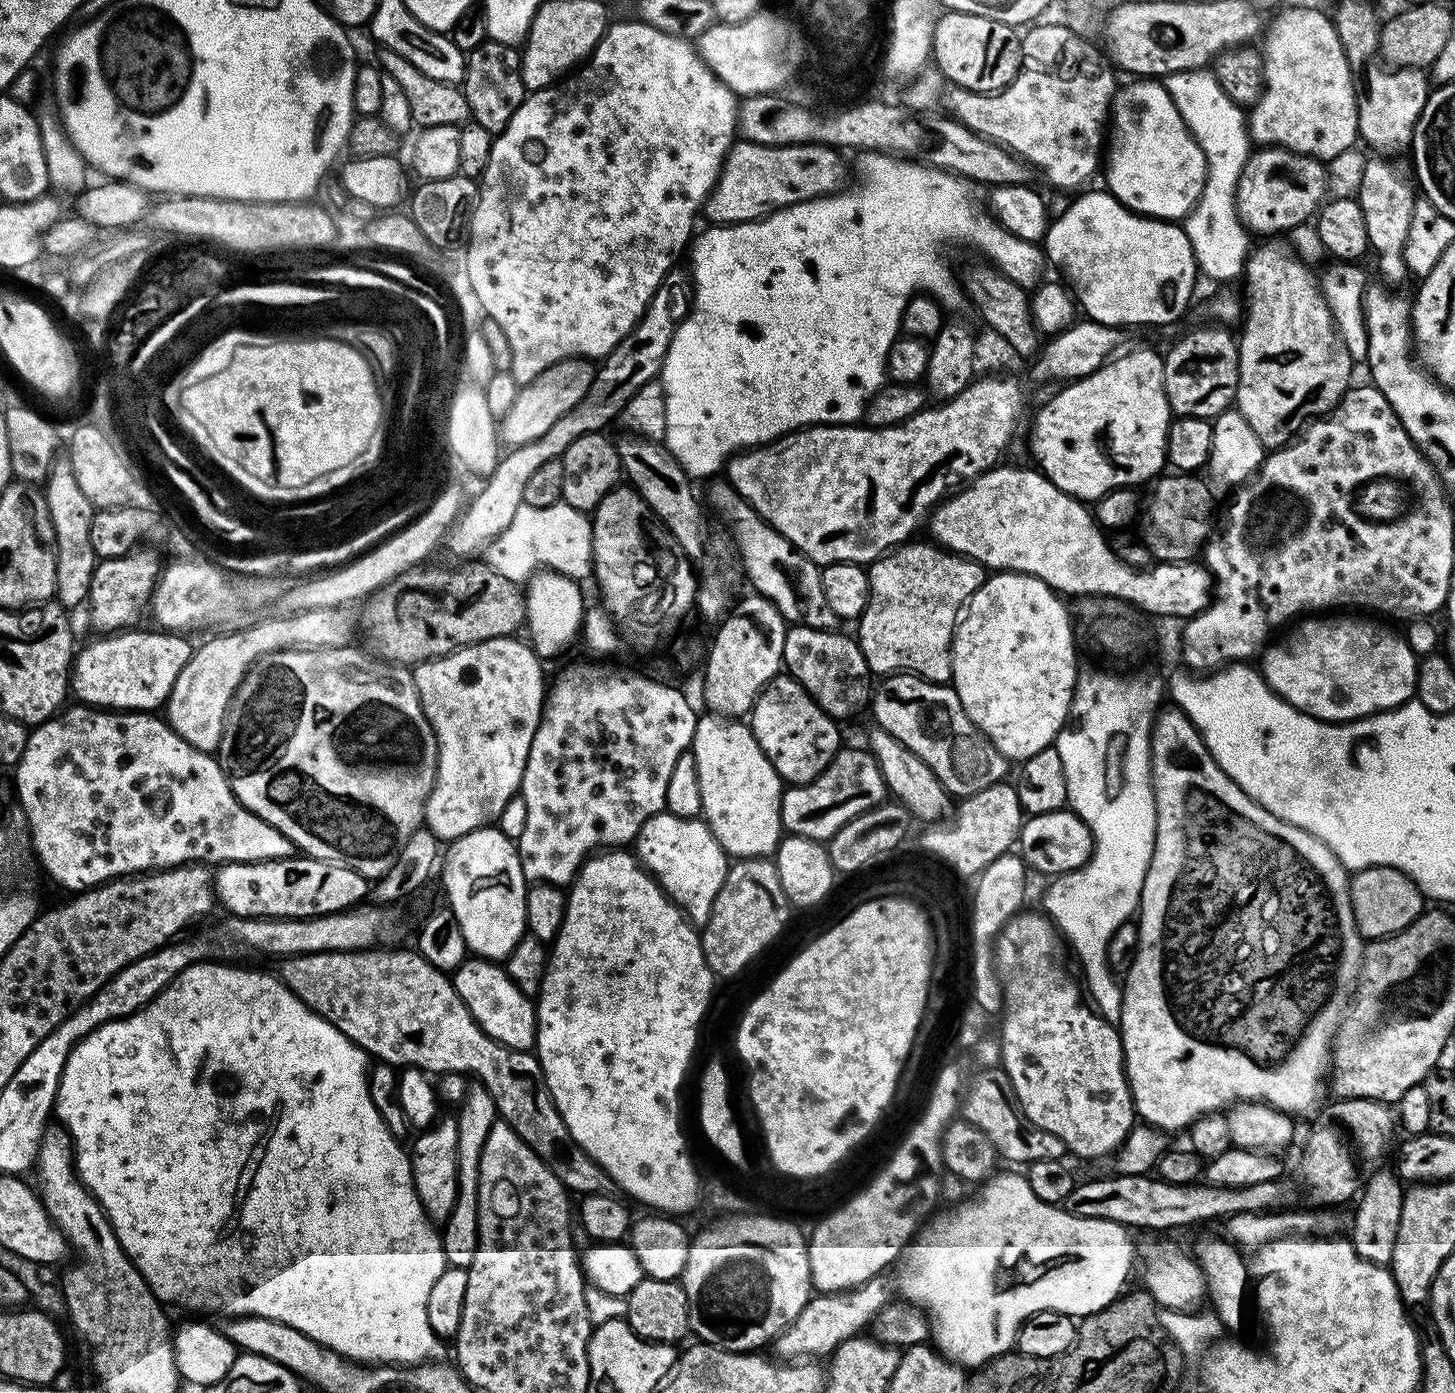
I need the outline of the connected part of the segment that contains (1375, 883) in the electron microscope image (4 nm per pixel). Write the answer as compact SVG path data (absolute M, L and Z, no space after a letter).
M1361 868L1351 877L1354 918L1361 937L1382 940L1403 933L1425 911L1426 897L1420 887L1397 868Z

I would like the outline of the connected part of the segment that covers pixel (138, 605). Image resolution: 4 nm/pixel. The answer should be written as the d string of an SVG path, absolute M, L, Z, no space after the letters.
M133 550L127 556L101 559L96 565L86 601L88 620L100 634L117 634L137 627L140 615L149 607L156 582L160 579L162 563L152 552Z

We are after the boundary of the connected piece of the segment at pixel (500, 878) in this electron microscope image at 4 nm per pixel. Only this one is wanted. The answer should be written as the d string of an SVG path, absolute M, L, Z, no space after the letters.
M496 826L479 828L451 841L442 856L447 907L462 930L469 953L493 962L511 956L526 935L526 898L529 885L524 879L518 844Z

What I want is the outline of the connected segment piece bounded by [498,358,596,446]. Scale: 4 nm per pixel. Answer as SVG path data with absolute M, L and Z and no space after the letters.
M573 358L570 360L560 360L557 364L552 364L538 378L534 378L530 383L523 385L517 391L514 404L510 410L506 410L498 424L498 436L505 445L517 446L529 444L534 438L542 438L562 414L566 414L590 390L592 379L596 377L596 368L593 361L588 358Z

